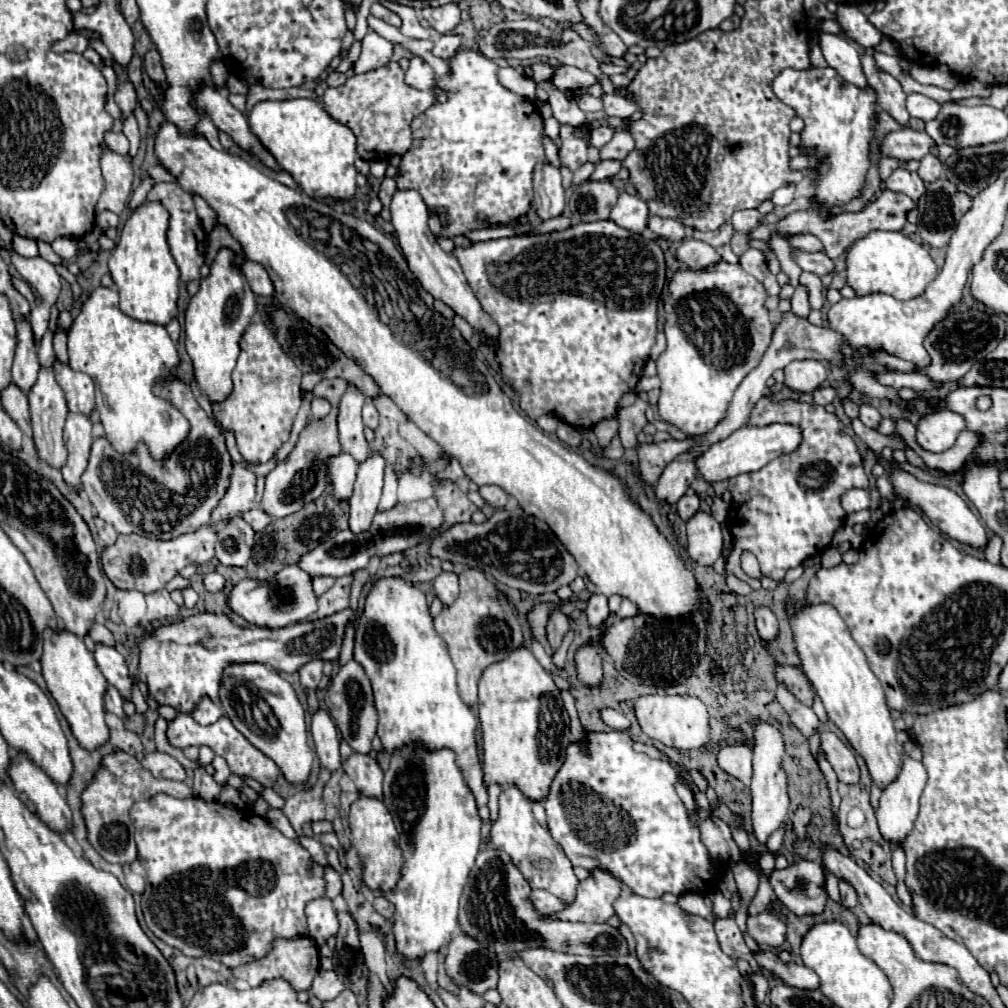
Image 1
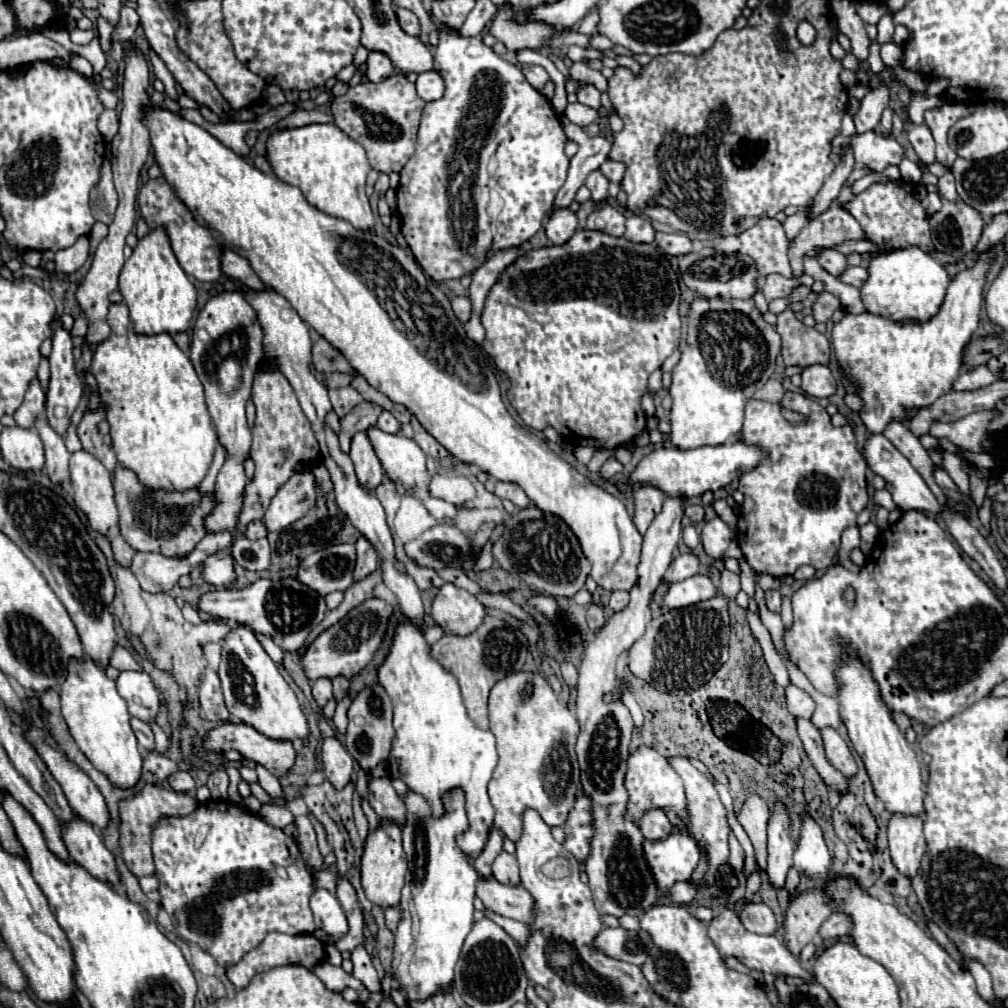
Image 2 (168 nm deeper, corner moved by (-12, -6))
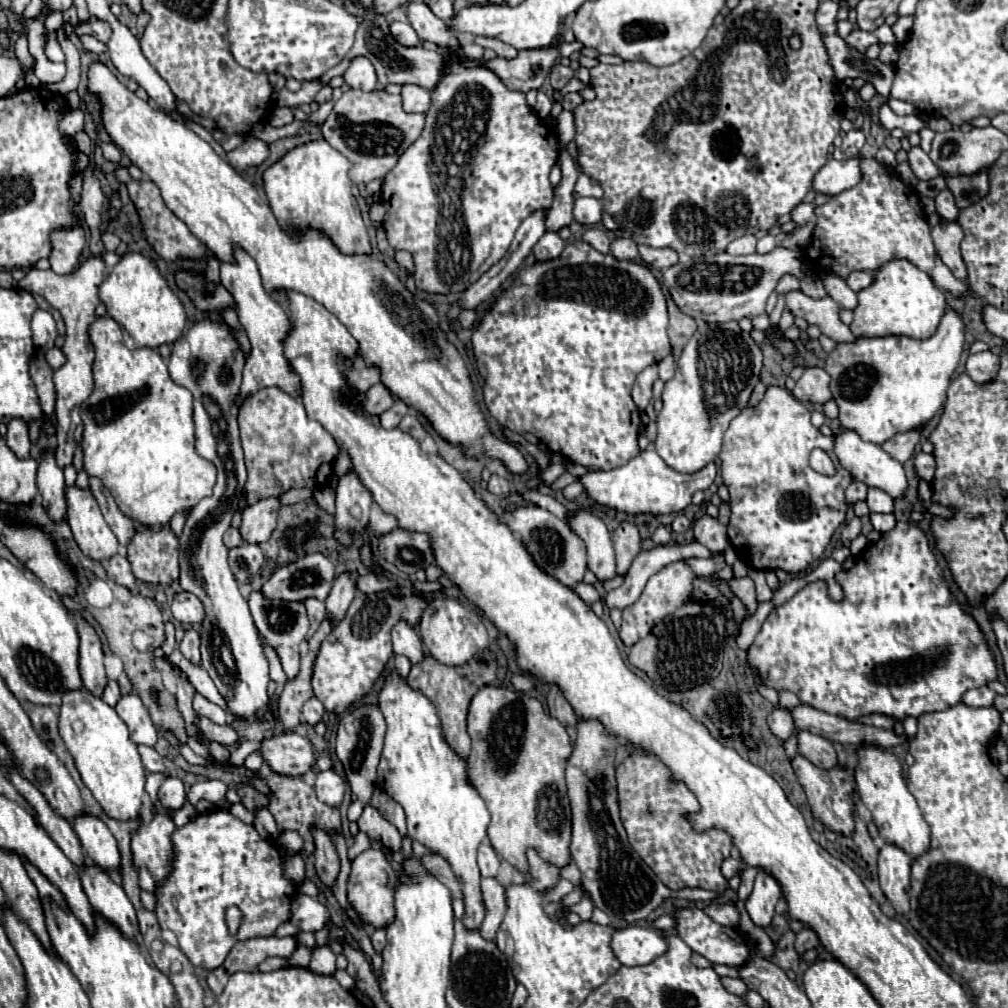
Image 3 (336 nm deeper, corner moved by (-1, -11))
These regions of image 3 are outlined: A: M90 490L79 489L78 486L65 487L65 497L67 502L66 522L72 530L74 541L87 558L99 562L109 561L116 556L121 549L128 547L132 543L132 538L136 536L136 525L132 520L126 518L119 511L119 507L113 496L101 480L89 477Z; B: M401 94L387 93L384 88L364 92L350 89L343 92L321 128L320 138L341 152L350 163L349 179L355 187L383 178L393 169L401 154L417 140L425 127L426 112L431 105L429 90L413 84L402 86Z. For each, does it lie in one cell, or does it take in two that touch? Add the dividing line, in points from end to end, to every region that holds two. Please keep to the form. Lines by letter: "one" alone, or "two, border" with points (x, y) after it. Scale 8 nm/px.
A: two, border (90, 490), (96, 499), (100, 514), (121, 548)
B: two, border (400, 94), (401, 106), (406, 112), (421, 113), (423, 115)

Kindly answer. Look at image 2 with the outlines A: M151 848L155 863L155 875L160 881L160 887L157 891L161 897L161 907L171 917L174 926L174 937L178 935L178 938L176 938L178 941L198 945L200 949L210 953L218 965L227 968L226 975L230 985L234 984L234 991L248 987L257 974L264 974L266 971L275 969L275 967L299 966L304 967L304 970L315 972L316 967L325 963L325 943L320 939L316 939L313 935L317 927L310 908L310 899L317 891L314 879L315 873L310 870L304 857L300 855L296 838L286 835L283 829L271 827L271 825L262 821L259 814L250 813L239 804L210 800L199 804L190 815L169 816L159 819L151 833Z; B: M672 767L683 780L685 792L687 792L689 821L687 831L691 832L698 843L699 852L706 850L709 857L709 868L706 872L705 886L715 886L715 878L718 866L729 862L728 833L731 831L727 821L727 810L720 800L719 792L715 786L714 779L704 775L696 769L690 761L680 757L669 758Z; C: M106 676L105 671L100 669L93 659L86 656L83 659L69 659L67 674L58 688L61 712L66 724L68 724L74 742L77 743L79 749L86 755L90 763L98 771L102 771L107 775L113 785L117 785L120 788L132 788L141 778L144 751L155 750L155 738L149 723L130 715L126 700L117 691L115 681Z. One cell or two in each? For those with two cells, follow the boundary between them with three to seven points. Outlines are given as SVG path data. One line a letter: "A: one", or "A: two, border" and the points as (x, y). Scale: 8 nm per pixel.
A: two, border (312, 935), (293, 935), (276, 931), (269, 933), (238, 962), (226, 967)
B: one
C: two, border (131, 716), (129, 724), (137, 745), (143, 751)

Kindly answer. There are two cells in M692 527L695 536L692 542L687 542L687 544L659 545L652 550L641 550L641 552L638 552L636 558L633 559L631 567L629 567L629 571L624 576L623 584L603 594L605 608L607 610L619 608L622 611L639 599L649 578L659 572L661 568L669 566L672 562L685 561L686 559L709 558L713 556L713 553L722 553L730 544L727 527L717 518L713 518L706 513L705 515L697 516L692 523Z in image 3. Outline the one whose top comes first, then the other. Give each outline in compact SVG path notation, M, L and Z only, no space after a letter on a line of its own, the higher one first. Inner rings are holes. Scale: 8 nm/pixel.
M705 513L699 515L692 523L694 540L707 547L714 553L722 553L730 544L727 527L717 518Z
M697 540L687 544L659 545L652 550L641 550L633 559L629 571L624 576L623 584L603 594L605 608L619 608L622 611L634 604L649 578L672 562L709 558L713 553Z

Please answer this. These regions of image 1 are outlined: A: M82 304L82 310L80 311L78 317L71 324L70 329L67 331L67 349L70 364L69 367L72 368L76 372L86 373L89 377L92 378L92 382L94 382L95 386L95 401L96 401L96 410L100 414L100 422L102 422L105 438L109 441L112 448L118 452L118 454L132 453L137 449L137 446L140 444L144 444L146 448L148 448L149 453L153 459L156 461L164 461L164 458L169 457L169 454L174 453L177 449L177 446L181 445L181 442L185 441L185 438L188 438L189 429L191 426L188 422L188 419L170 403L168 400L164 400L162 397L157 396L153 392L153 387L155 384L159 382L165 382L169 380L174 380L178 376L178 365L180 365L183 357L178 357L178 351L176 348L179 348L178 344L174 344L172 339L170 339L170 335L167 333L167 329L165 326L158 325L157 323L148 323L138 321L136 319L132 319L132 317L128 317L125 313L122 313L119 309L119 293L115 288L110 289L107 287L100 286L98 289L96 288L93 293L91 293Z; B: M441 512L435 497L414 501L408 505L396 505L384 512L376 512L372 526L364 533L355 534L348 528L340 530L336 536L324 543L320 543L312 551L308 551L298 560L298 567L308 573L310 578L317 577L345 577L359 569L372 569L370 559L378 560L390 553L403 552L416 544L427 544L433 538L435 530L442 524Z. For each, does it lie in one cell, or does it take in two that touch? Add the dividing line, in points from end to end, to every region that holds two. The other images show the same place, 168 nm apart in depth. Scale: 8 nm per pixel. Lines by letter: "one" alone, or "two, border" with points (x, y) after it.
A: one
B: one

